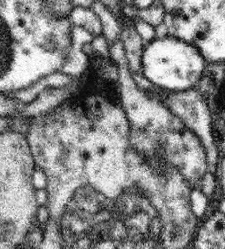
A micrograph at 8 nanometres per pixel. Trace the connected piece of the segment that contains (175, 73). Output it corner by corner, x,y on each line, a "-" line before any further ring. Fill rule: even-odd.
169,35
144,45
141,62
144,77
154,85
170,91
184,91
196,86
207,65
197,46

